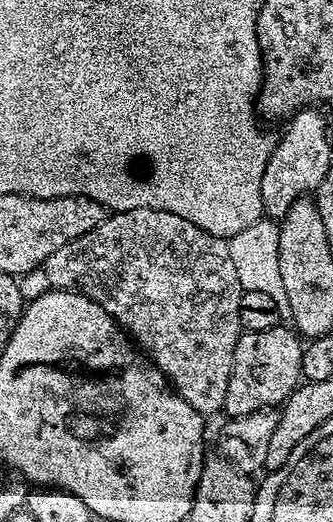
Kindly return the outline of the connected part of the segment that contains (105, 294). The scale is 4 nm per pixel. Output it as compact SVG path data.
M159 209L118 211L95 225L91 233L67 241L63 249L55 249L43 264L44 271L50 288L74 291L99 304L126 336L157 364L172 390L183 397L191 409L212 417L224 408L235 345L243 328L239 321L242 288L228 242L222 236L207 233L199 229L199 225L191 225L191 221Z

